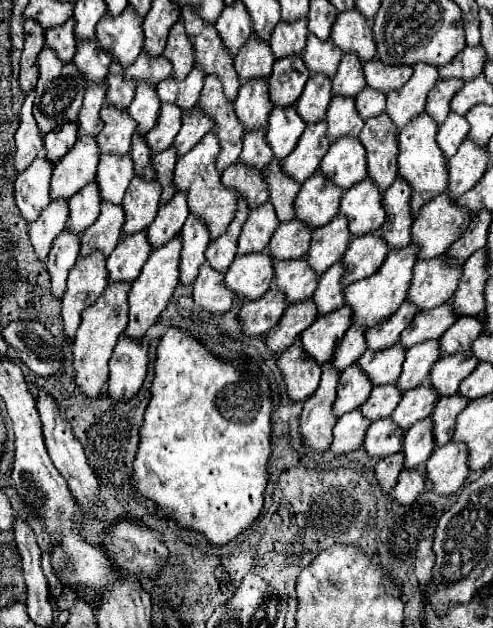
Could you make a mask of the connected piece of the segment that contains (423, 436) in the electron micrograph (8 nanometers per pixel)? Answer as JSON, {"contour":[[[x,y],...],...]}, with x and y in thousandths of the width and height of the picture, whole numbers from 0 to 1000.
{"contour":[[[854,669],[854,675],[834,678],[817,691],[817,745],[842,748],[866,736],[866,726],[882,717],[882,707],[874,707],[874,669]]]}

